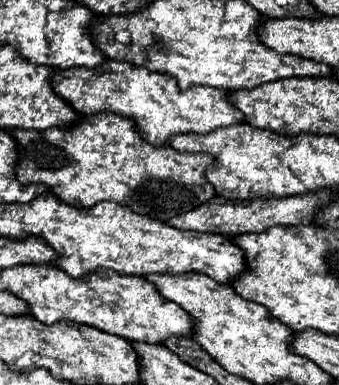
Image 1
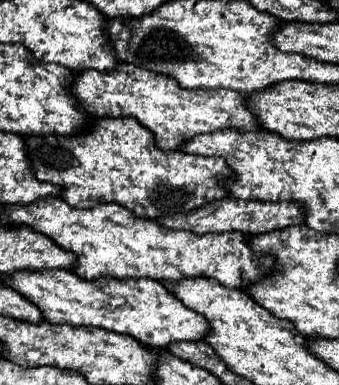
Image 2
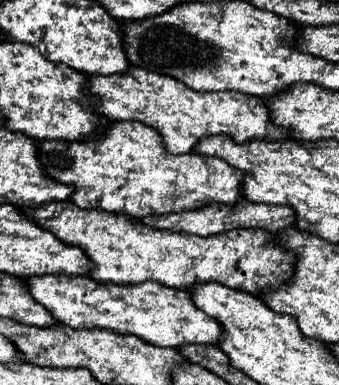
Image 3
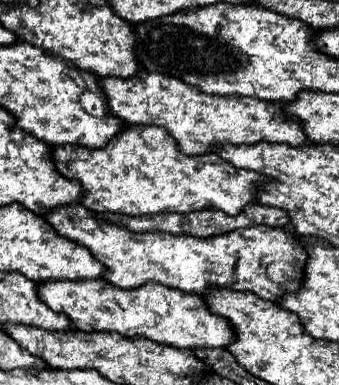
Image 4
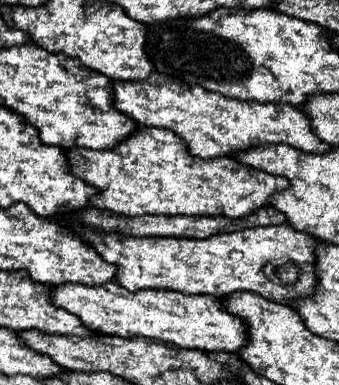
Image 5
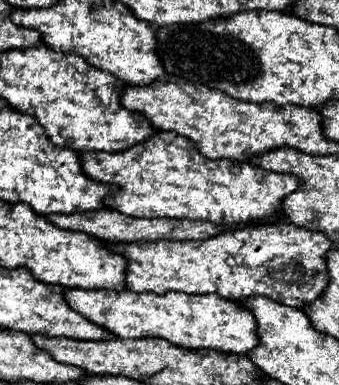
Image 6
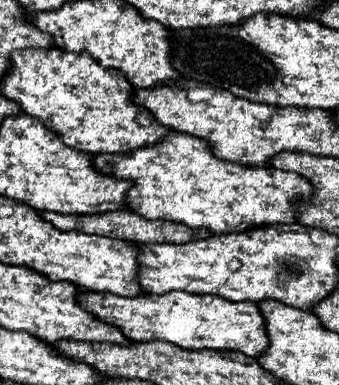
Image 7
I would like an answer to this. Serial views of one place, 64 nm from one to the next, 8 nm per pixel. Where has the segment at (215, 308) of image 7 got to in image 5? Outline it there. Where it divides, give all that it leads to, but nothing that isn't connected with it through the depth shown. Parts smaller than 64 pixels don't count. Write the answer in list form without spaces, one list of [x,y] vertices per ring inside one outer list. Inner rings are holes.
[[[108,282],[102,286],[52,286],[50,300],[54,306],[78,316],[86,328],[102,334],[116,334],[122,338],[146,336],[170,342],[178,348],[208,352],[238,352],[246,342],[246,324],[222,310],[220,298],[216,296],[188,296],[172,290],[152,292],[152,288],[146,288],[144,292],[128,292],[120,284]]]

